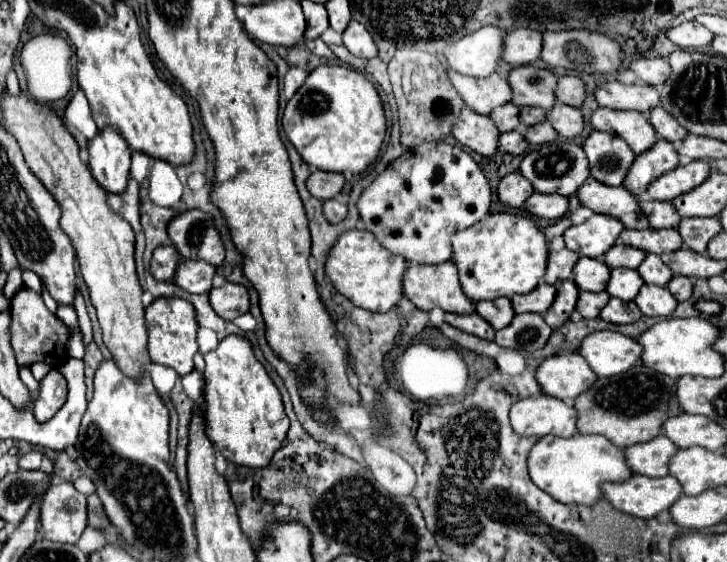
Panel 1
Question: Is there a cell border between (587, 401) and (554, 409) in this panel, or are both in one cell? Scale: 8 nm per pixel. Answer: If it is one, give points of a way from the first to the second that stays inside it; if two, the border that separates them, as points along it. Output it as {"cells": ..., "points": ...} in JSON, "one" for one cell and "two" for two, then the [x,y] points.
{"cells":"two","points":[[572,402],[572,405],[577,412],[577,433]]}

